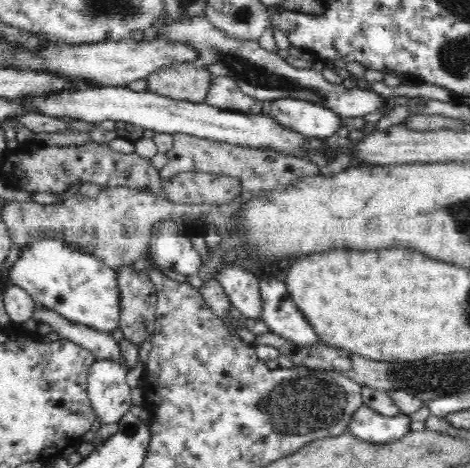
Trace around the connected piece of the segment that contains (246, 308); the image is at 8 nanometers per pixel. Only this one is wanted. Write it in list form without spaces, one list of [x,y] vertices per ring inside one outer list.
[[[227,264],[215,272],[215,279],[222,285],[226,297],[230,298],[233,309],[248,319],[260,320],[263,301],[255,274]]]

